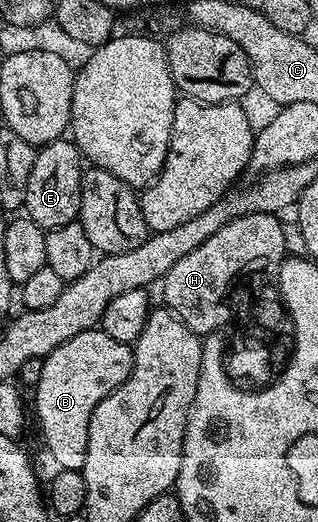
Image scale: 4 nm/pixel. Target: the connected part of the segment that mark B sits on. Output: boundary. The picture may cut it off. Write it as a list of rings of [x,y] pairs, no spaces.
[[[100,329],[84,331],[77,337],[71,337],[63,345],[56,347],[50,355],[46,355],[43,373],[35,386],[37,392],[37,423],[41,426],[41,439],[49,450],[49,455],[63,471],[80,471],[87,461],[87,429],[91,425],[91,413],[95,413],[95,405],[110,395],[133,371],[132,346],[123,341],[115,341],[115,337],[107,337]]]

